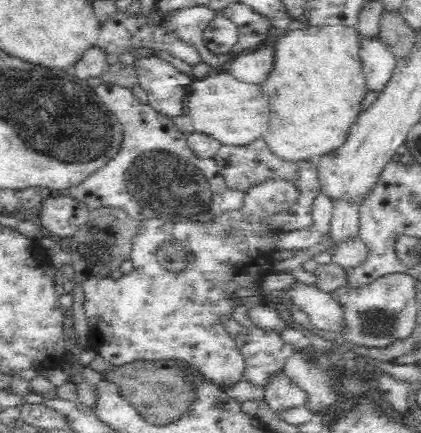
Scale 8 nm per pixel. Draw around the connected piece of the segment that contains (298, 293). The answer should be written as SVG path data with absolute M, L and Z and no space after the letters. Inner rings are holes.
M297 281L287 287L284 293L291 297L291 303L307 313L314 327L331 332L342 328L342 310L329 292L320 291L315 285Z

